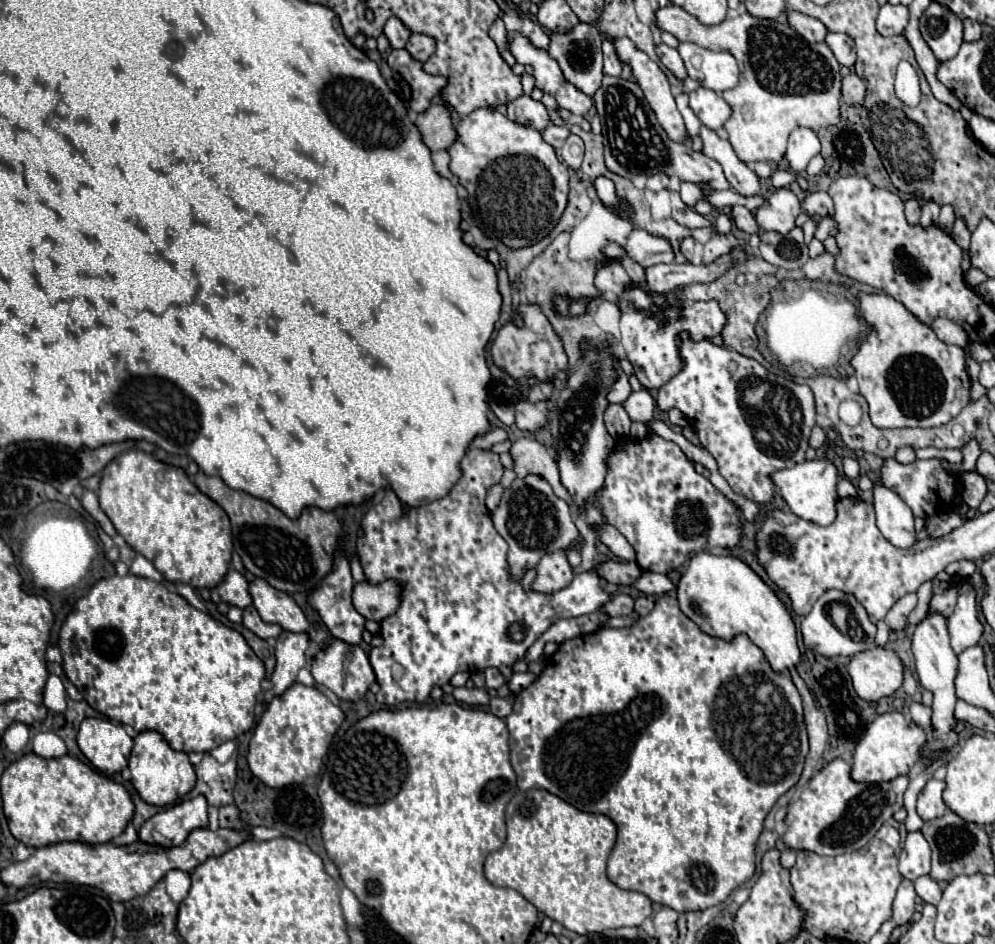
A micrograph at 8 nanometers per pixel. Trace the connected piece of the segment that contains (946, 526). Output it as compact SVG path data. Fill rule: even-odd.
M970 508L964 514L958 512L946 512L946 514L938 514L926 520L926 530L928 530L928 538L940 538L944 534L950 534L954 528L960 528L966 520L972 520L974 516L978 516L978 510Z

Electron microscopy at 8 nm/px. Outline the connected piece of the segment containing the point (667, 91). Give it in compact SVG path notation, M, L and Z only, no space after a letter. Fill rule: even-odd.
M616 38L614 40L614 46L616 46L616 52L618 52L618 58L622 62L628 62L632 66L632 74L636 78L636 82L640 84L650 108L654 110L660 126L666 130L666 134L670 136L670 140L674 142L686 142L688 140L688 132L686 132L686 126L684 126L684 120L682 120L682 114L678 112L676 108L676 102L674 102L674 96L672 96L672 88L670 88L670 82L666 78L666 74L658 68L656 62L652 62L642 50L638 50L628 38Z

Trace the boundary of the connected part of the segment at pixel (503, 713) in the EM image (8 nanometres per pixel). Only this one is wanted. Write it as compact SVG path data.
M511 693L506 698L493 697L490 700L489 708L490 711L499 718L506 718L512 713L512 706L516 695Z

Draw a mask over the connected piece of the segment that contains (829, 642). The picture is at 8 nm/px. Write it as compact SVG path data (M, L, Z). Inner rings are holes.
M828 590L828 592L814 604L812 612L804 618L800 630L802 630L802 636L804 636L806 648L812 648L812 650L816 650L818 654L828 656L828 658L832 658L832 656L854 656L854 654L858 654L860 650L868 650L868 648L874 646L874 636L876 636L876 626L868 620L868 612L864 610L864 606L860 606L860 602L858 602L852 594L846 594L846 592L842 592L842 590ZM830 602L846 602L846 604L850 604L850 608L854 610L854 614L856 614L860 626L864 628L862 640L852 640L848 634L842 634L842 632L834 626L834 622L832 622L832 618L830 618L830 608L828 608Z

